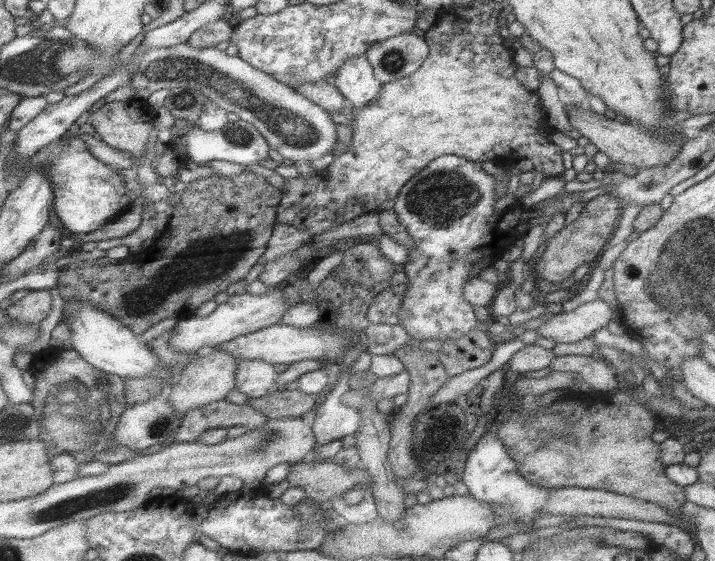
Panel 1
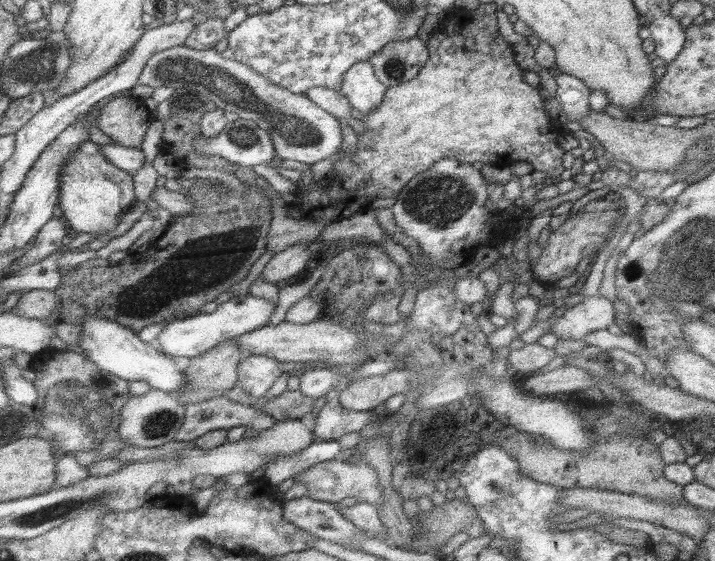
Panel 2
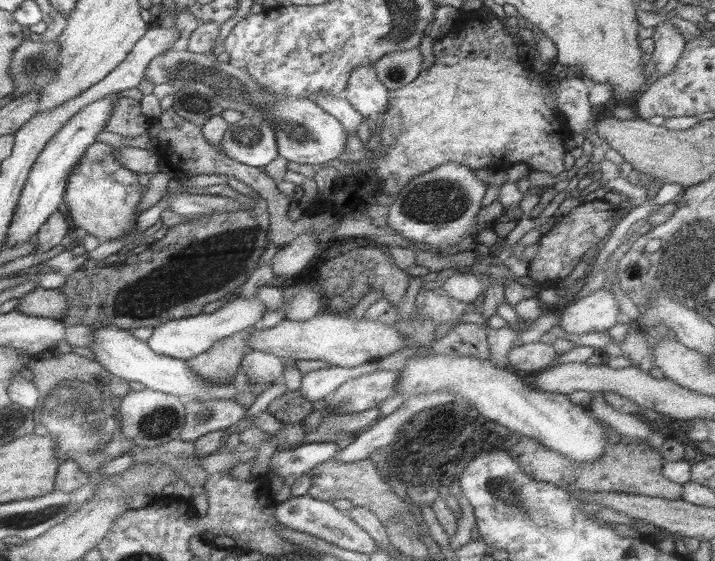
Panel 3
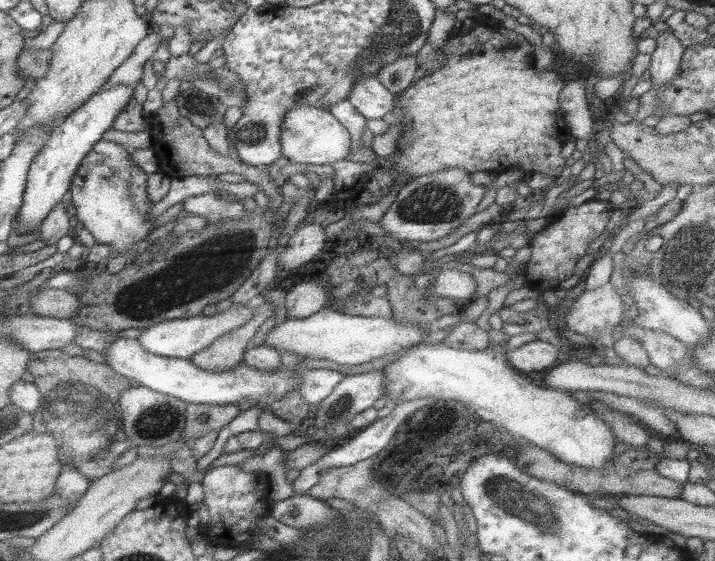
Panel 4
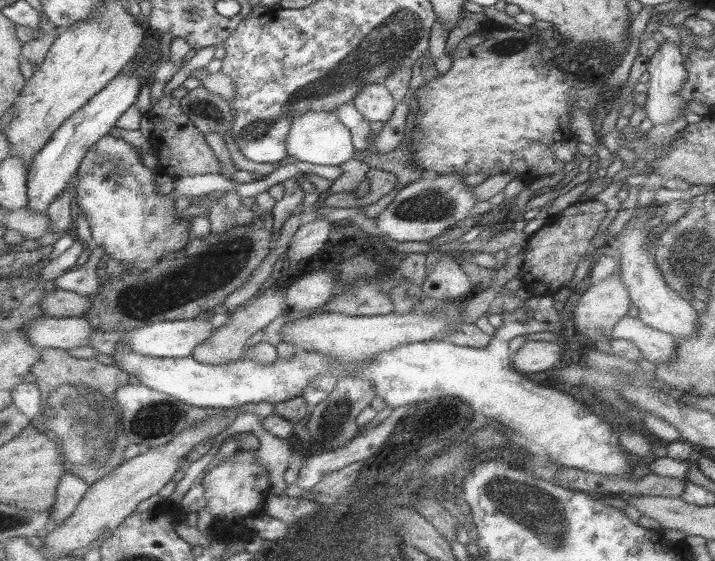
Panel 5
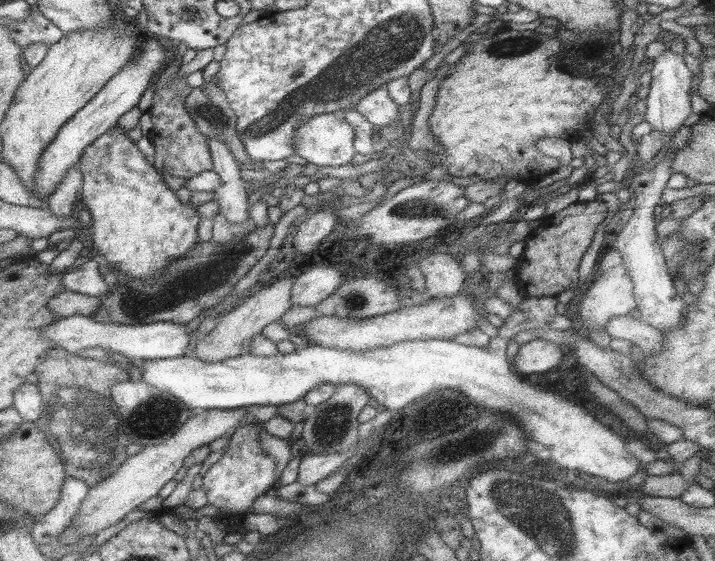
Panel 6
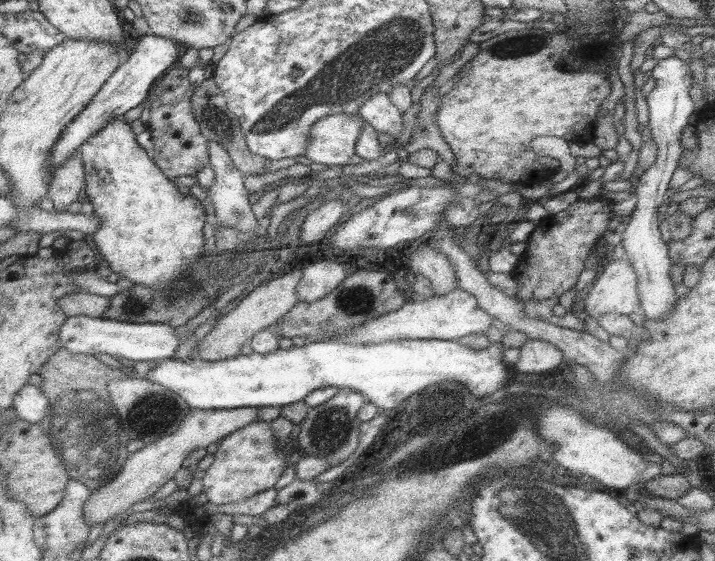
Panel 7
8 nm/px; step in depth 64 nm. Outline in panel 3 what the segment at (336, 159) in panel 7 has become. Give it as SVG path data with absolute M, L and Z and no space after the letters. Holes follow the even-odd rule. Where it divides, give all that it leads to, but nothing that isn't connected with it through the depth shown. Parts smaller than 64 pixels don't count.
M166 50L148 64L144 78L152 84L171 84L177 91L198 92L214 100L225 109L238 110L242 116L266 117L276 133L278 154L290 162L319 166L337 159L344 150L348 135L342 123L308 98L270 96L264 86L256 84L252 76L230 62L218 61L214 52L174 52Z

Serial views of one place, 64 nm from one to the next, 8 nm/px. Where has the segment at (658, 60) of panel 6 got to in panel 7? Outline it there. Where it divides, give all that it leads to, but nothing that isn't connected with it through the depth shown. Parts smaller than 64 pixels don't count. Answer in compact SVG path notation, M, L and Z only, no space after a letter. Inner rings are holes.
M675 55L659 59L652 70L656 79L656 86L646 97L649 104L649 126L651 136L658 146L658 152L651 169L646 170L636 182L634 196L638 198L636 209L631 214L632 219L622 234L621 244L626 250L626 258L630 260L630 267L636 271L638 277L638 300L641 312L646 320L661 320L669 314L678 299L676 288L670 276L672 259L670 259L669 244L662 239L659 225L662 220L662 202L667 193L672 175L679 170L678 162L682 158L685 148L682 146L682 129L688 126L690 116L695 113L694 100L690 97L693 76L689 63Z

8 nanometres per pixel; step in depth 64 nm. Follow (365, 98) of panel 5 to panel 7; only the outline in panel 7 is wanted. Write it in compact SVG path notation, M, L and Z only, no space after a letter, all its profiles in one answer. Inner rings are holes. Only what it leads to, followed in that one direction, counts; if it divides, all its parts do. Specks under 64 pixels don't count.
M388 92L374 94L360 106L358 114L378 132L384 132L394 140L397 140L404 130L402 113L394 106Z

